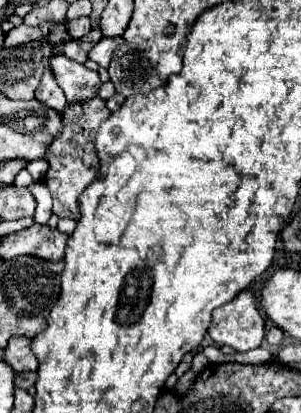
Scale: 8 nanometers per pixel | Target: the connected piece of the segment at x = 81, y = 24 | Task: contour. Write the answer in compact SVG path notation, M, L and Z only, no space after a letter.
M79 17L79 19L67 23L67 33L69 33L71 39L81 39L81 37L85 37L89 31L91 31L91 21L89 21L89 17Z

